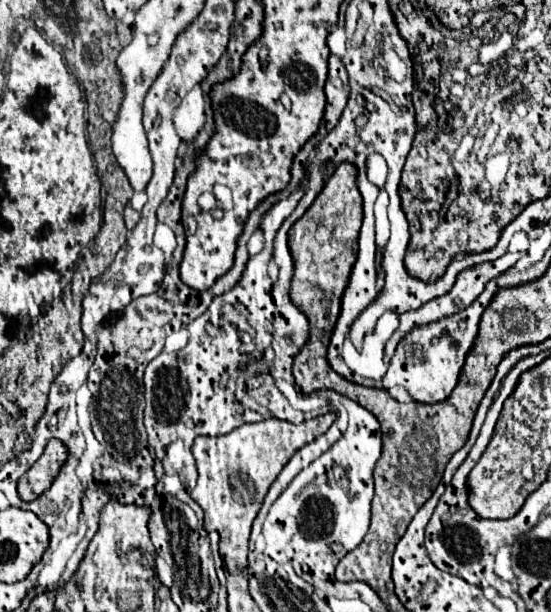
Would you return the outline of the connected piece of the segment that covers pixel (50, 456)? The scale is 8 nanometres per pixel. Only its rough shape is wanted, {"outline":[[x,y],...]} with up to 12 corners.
{"outline":[[59,439],[47,441],[39,461],[19,479],[17,493],[35,501],[67,459]]}

